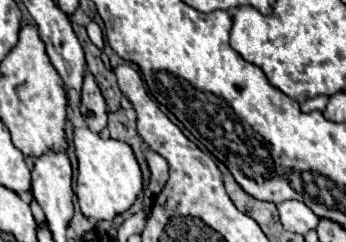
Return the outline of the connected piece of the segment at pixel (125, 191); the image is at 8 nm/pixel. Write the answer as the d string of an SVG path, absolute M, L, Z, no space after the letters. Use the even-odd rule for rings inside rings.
M88 127L74 129L74 145L78 157L76 197L82 213L94 219L114 219L128 211L142 191L142 171L130 145L116 139L102 139Z

